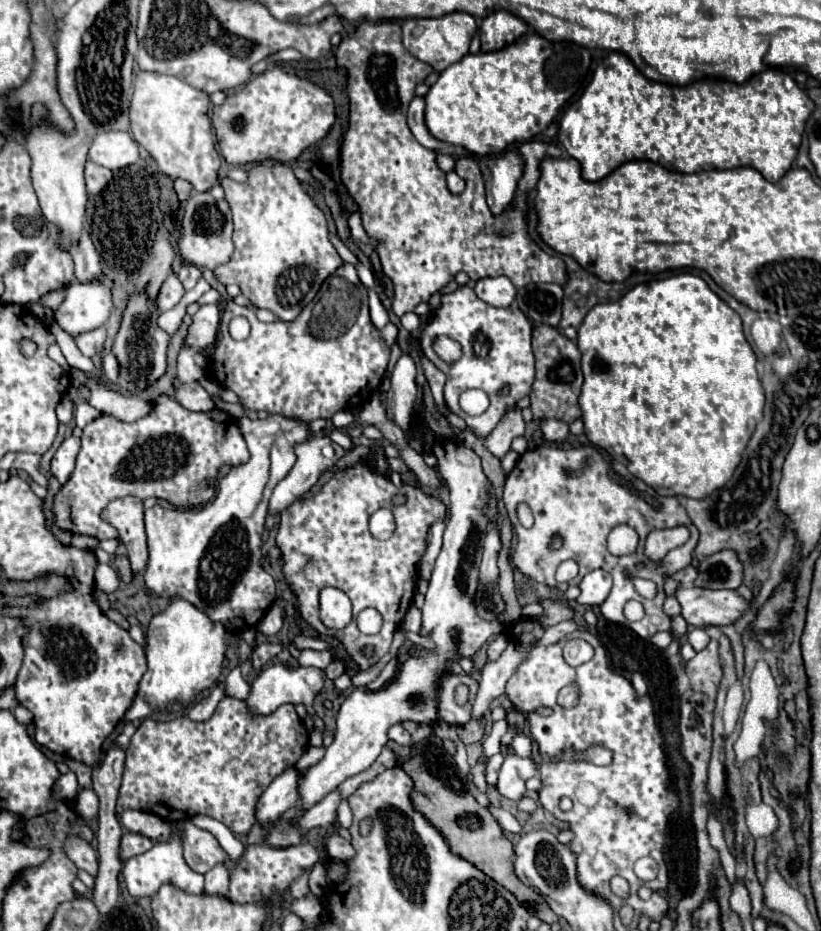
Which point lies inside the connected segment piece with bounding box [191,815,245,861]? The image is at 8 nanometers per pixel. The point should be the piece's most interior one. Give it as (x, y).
(227, 839)

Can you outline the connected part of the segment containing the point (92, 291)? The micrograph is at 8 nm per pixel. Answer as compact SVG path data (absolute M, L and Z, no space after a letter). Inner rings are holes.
M93 279L93 281L73 281L65 289L65 299L55 311L55 321L61 329L65 329L69 335L79 335L83 331L91 331L95 327L101 327L107 323L111 313L111 289L107 287L105 279Z

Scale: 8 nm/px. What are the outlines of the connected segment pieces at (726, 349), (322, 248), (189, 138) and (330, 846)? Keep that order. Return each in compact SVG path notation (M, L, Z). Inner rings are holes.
M679 273L661 281L639 284L615 303L595 305L585 315L581 327L577 329L577 345L579 345L579 351L583 353L583 375L585 375L585 383L579 395L579 405L583 411L585 435L589 437L593 445L605 449L613 459L621 461L635 477L639 477L649 487L659 491L659 495L675 495L675 497L685 495L691 499L705 499L709 493L723 487L731 479L749 443L749 437L755 431L757 421L763 417L765 395L763 395L763 387L755 369L757 359L755 359L751 345L747 343L743 335L739 315L725 301L721 301L701 277L691 275L691 273Z
M271 161L257 163L247 171L245 183L237 183L225 177L221 179L221 187L225 189L225 199L233 211L235 251L227 263L213 269L215 279L223 285L229 285L229 283L239 285L243 295L255 307L269 309L283 321L293 321L301 313L299 307L305 307L307 303L311 303L321 283L343 265L343 259L339 257L337 249L329 239L325 213L319 209L313 197L303 189L301 181L293 173L293 167L285 163L271 163Z
M135 73L129 111L135 141L147 149L161 173L171 179L187 179L197 191L209 191L217 183L217 171L221 165L219 153L215 151L207 109L209 95L193 89L181 79L163 73Z
M333 833L333 835L329 835L325 839L325 849L327 849L331 859L339 859L339 861L347 861L347 859L351 859L355 855L351 843L345 841L343 837L339 837L337 833Z

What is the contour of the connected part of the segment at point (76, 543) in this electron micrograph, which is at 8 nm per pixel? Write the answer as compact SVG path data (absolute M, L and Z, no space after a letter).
M73 534L71 545L79 549L92 549L99 541L95 537Z

